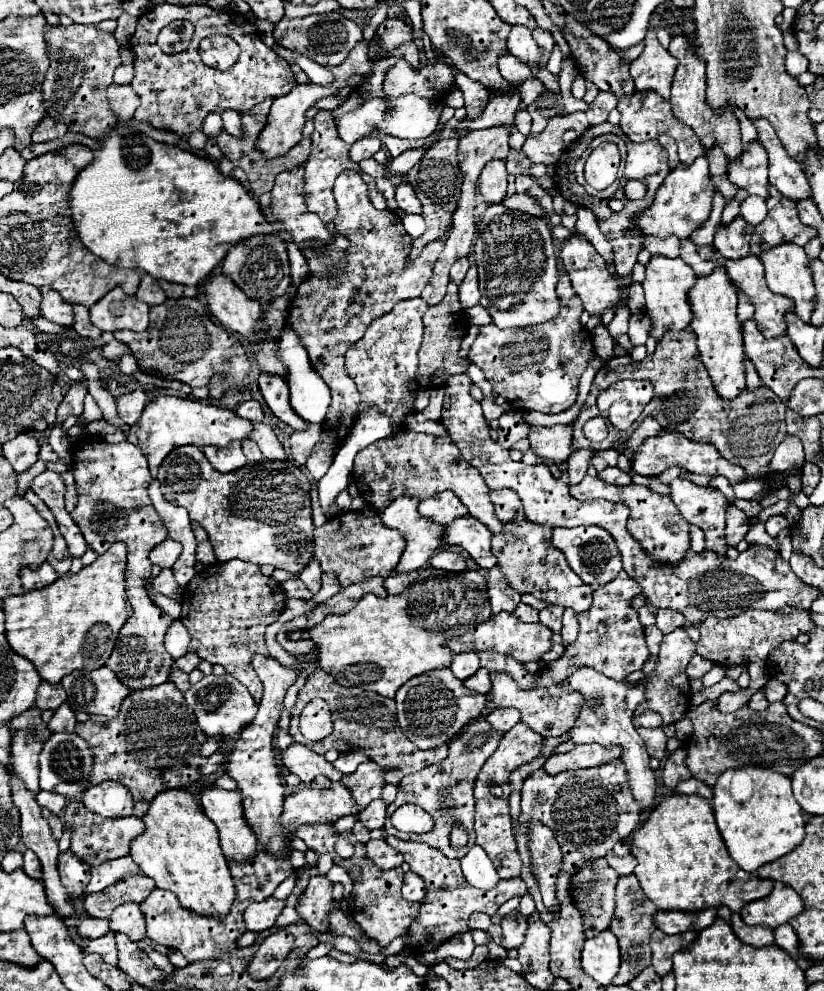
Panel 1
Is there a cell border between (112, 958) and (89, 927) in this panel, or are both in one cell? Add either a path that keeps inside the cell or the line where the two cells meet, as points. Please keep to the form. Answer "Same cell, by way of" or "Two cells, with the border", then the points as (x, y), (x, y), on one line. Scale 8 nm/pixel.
Two cells, with the border (75, 928), (76, 933), (78, 933), (78, 935), (85, 940), (98, 939), (98, 937), (106, 935), (106, 933), (109, 933), (111, 930)

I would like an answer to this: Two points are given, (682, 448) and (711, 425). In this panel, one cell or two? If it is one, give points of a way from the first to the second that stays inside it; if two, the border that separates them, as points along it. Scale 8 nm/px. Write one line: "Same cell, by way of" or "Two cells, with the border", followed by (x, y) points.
Two cells, with the border (663, 430), (682, 434), (690, 438), (690, 441), (715, 445), (722, 457), (744, 468), (748, 479)

